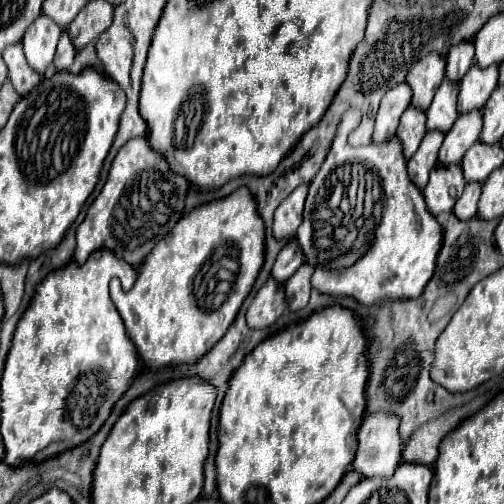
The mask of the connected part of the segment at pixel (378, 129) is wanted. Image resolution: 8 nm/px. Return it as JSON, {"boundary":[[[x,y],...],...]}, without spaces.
{"boundary":[[[400,83],[386,91],[386,95],[380,101],[380,109],[376,113],[376,125],[374,125],[374,143],[388,141],[396,135],[398,121],[402,113],[408,109],[412,99],[412,91],[406,83]]]}

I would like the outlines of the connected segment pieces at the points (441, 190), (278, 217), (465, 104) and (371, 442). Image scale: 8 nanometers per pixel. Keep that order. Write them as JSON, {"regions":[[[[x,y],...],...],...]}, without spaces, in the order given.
{"regions":[[[[438,165],[432,171],[428,185],[422,189],[426,207],[434,217],[446,217],[452,213],[454,203],[462,195],[466,187],[466,179],[460,171],[460,165]]],[[[308,183],[296,187],[284,203],[274,213],[274,237],[276,239],[292,239],[296,235],[296,229],[302,223],[302,209],[308,195]]],[[[472,65],[468,75],[460,81],[460,97],[458,97],[458,111],[468,113],[472,109],[482,109],[498,85],[498,65],[492,67],[478,67]]],[[[376,413],[368,415],[362,421],[362,427],[358,431],[358,451],[354,457],[352,467],[362,473],[364,477],[388,477],[396,471],[396,467],[402,463],[402,451],[404,443],[400,439],[400,417],[398,415],[388,415],[388,413]]]]}

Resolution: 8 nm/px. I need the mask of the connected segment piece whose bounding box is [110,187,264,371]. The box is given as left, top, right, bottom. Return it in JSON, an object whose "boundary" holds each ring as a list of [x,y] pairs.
{"boundary":[[[246,187],[184,215],[144,259],[138,281],[130,291],[122,291],[119,279],[110,282],[111,299],[144,365],[156,371],[178,363],[194,363],[208,353],[232,325],[262,263],[264,221]]]}

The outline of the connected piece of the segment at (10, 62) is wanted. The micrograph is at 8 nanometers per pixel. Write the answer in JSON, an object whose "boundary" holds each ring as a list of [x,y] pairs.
{"boundary":[[[12,45],[4,51],[4,61],[8,65],[8,79],[12,81],[14,89],[24,97],[28,91],[32,91],[40,83],[40,75],[28,67],[28,61],[24,59],[24,51],[18,45]]]}

